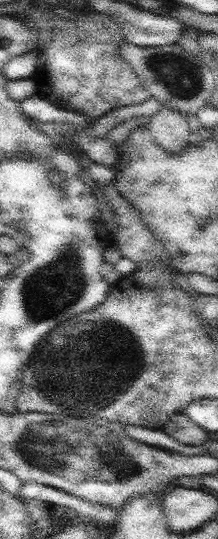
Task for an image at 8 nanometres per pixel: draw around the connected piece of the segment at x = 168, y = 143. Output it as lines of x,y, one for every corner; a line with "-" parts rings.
162,106
150,118
147,126
159,146
171,154
179,154
190,145
189,136
192,130
189,129
187,116
181,114
181,111
171,109
171,106

